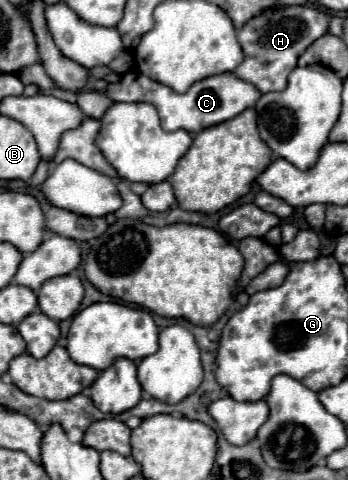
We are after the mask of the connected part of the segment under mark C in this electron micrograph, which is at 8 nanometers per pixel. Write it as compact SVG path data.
M128 70L118 82L108 84L104 94L108 98L112 98L114 102L148 102L148 104L156 106L164 130L168 130L168 132L186 130L190 134L198 134L204 128L232 120L246 108L252 108L256 104L256 100L262 96L262 92L254 84L248 84L230 72L204 78L196 84L192 84L192 88L186 94L178 94L172 88L168 88L160 82L154 82L152 78L144 76L138 70Z

